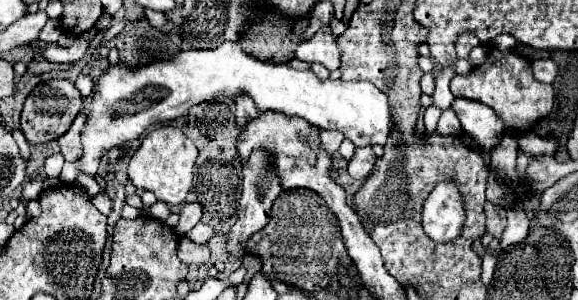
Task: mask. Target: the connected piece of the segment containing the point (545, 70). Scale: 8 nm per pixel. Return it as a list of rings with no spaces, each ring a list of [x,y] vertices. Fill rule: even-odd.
[[[539,59],[533,61],[533,75],[543,81],[543,83],[553,83],[553,79],[557,77],[557,65],[551,59]]]

